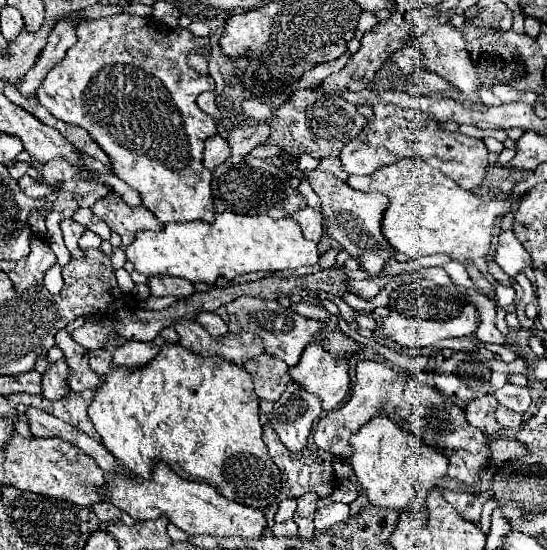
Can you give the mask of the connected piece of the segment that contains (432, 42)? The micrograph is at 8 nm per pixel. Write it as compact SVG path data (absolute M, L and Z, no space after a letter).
M438 22L438 24L434 24L424 34L420 34L418 38L412 38L402 48L398 48L390 58L406 74L412 72L412 70L416 70L416 68L424 68L424 70L436 72L438 76L446 78L448 82L452 82L456 86L454 94L446 94L448 98L458 100L458 102L462 102L466 106L482 106L482 102L480 102L480 98L476 94L476 88L478 88L480 80L478 80L478 74L476 74L476 70L472 66L466 42L464 42L460 30L456 26L452 26L450 22Z

